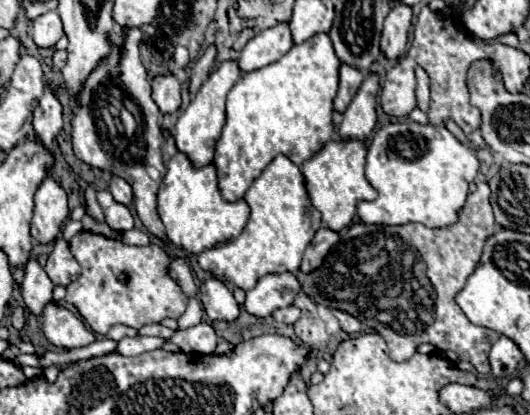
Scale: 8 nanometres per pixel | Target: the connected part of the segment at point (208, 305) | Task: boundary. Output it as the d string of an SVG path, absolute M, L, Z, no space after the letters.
M210 277L210 279L202 281L200 301L212 321L216 321L216 319L234 321L238 317L236 299L234 299L232 291L228 289L228 285L218 277Z

